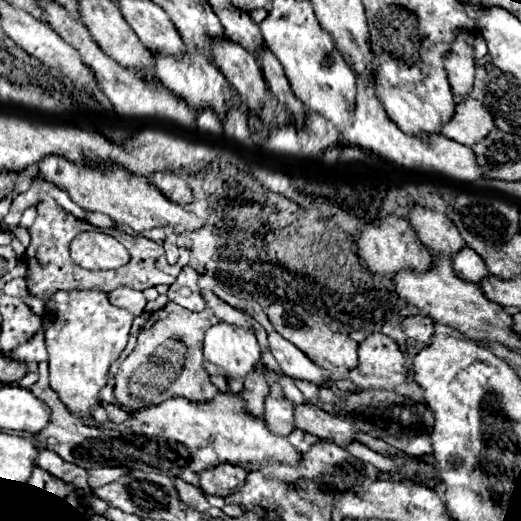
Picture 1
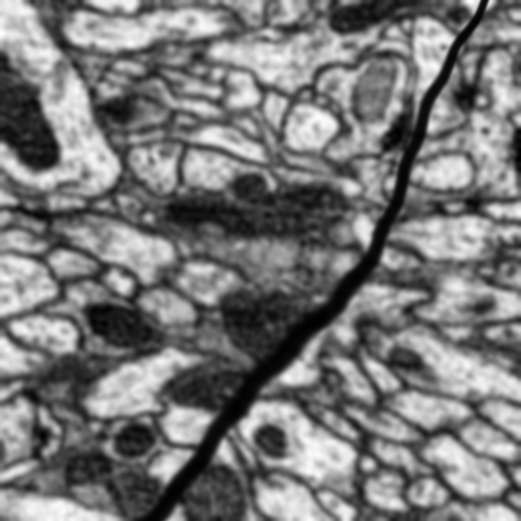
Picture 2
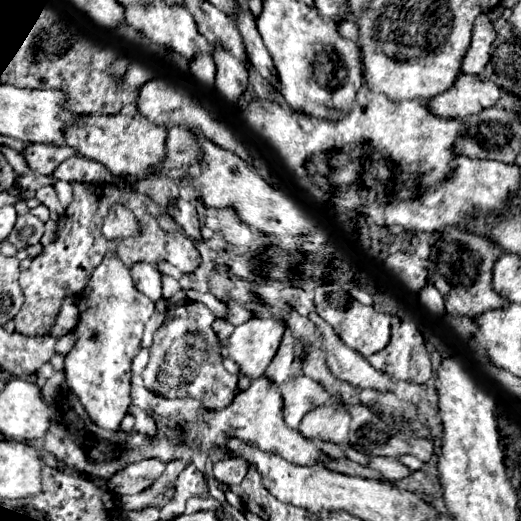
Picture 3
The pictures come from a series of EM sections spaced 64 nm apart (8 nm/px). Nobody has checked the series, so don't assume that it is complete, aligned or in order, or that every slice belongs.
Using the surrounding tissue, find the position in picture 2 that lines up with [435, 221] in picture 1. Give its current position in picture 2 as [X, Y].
[161, 311]

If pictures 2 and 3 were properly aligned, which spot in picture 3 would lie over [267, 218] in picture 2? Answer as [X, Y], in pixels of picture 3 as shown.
[338, 271]

